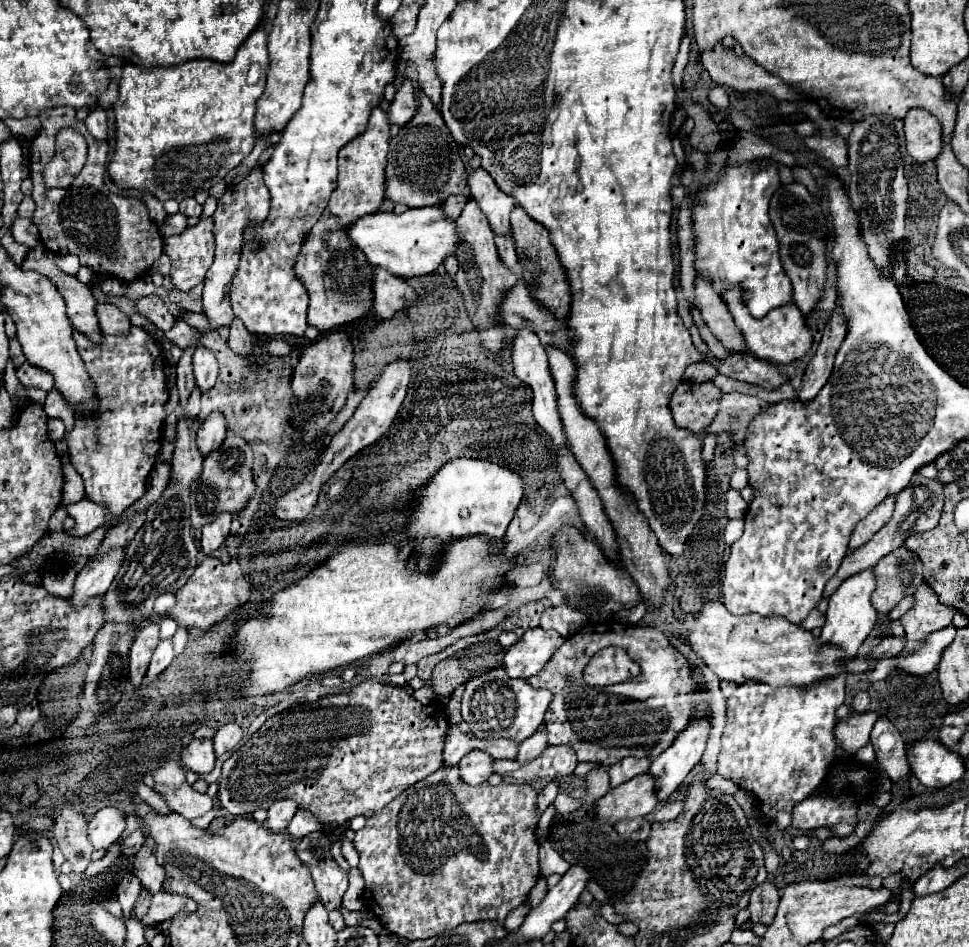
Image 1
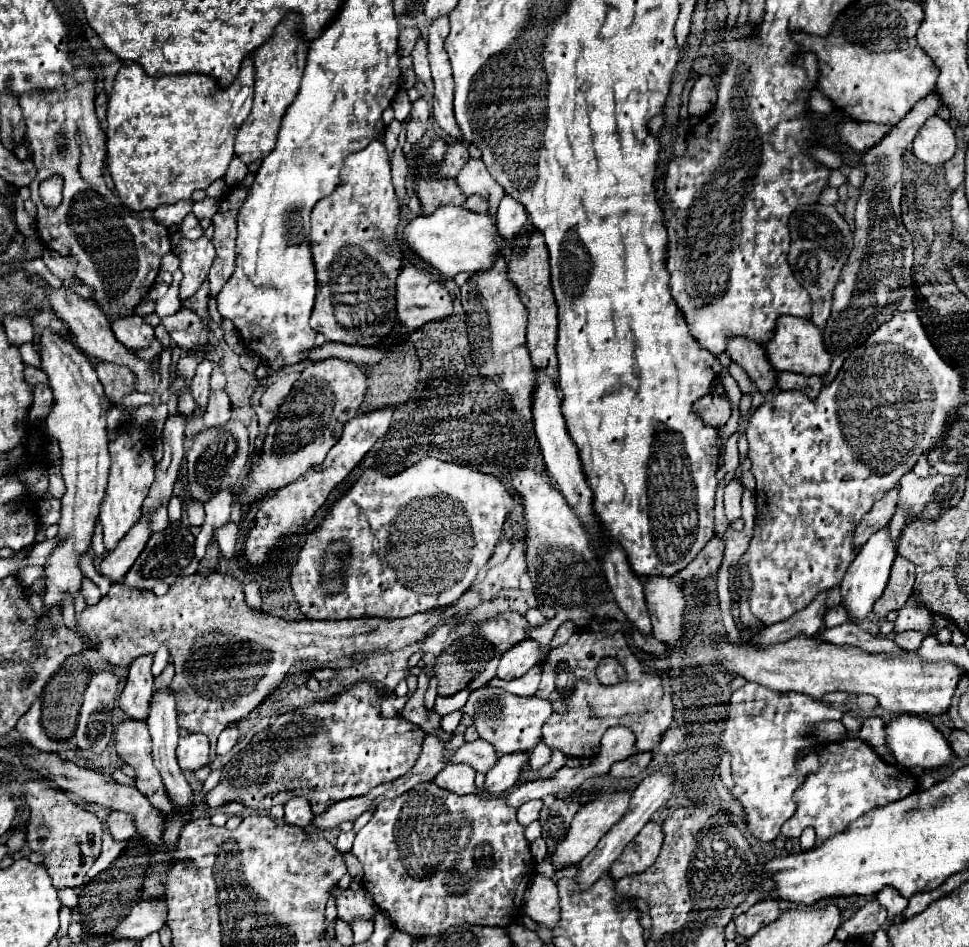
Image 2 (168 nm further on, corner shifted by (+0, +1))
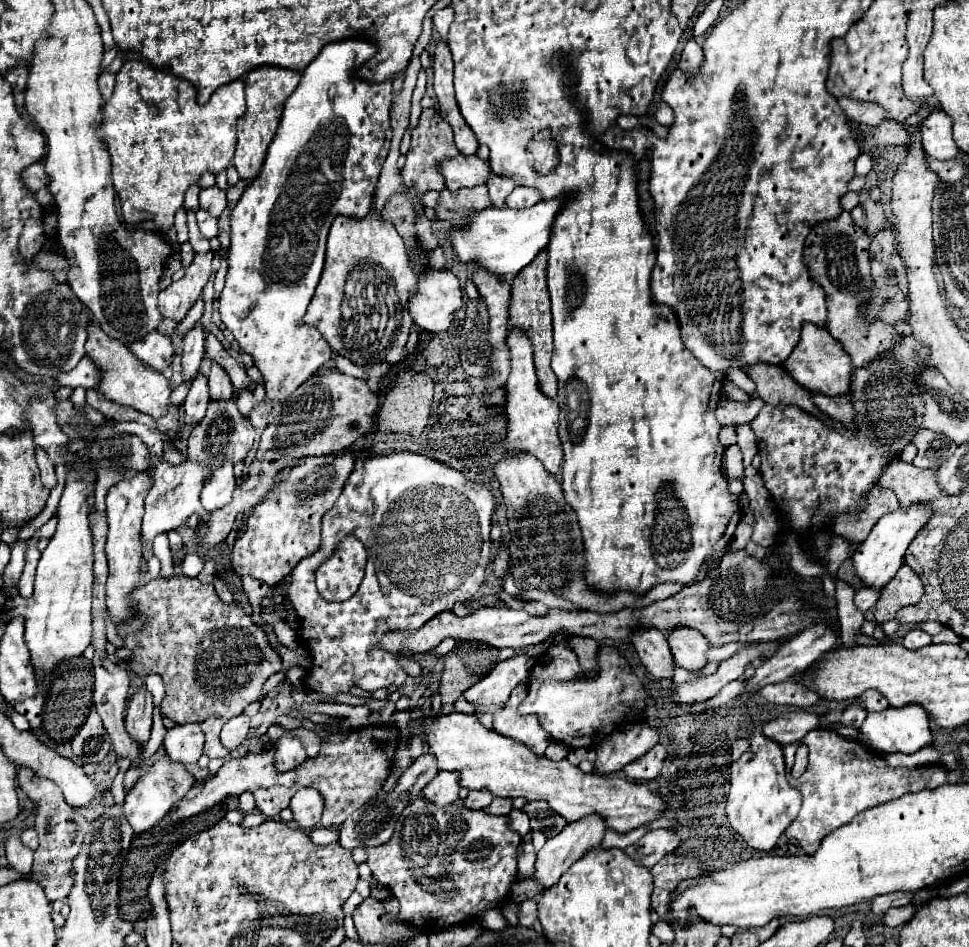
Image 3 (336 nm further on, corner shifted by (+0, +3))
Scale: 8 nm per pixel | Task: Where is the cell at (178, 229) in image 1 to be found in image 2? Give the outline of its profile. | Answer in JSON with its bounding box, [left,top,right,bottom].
[178,213,204,239]

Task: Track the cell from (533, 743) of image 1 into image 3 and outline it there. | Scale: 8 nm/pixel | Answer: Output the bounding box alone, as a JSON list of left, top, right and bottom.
[464,791,494,809]

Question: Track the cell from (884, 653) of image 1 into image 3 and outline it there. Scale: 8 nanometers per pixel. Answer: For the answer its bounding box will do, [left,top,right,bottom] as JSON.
[902,629,932,649]

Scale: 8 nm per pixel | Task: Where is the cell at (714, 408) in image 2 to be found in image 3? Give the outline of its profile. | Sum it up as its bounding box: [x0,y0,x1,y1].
[716,397,764,425]

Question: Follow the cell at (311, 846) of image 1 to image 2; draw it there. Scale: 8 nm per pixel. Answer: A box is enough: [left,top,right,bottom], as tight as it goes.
[332,887,376,923]

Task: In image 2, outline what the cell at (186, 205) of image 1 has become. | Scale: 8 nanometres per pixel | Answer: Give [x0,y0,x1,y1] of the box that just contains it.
[192,197,218,219]

